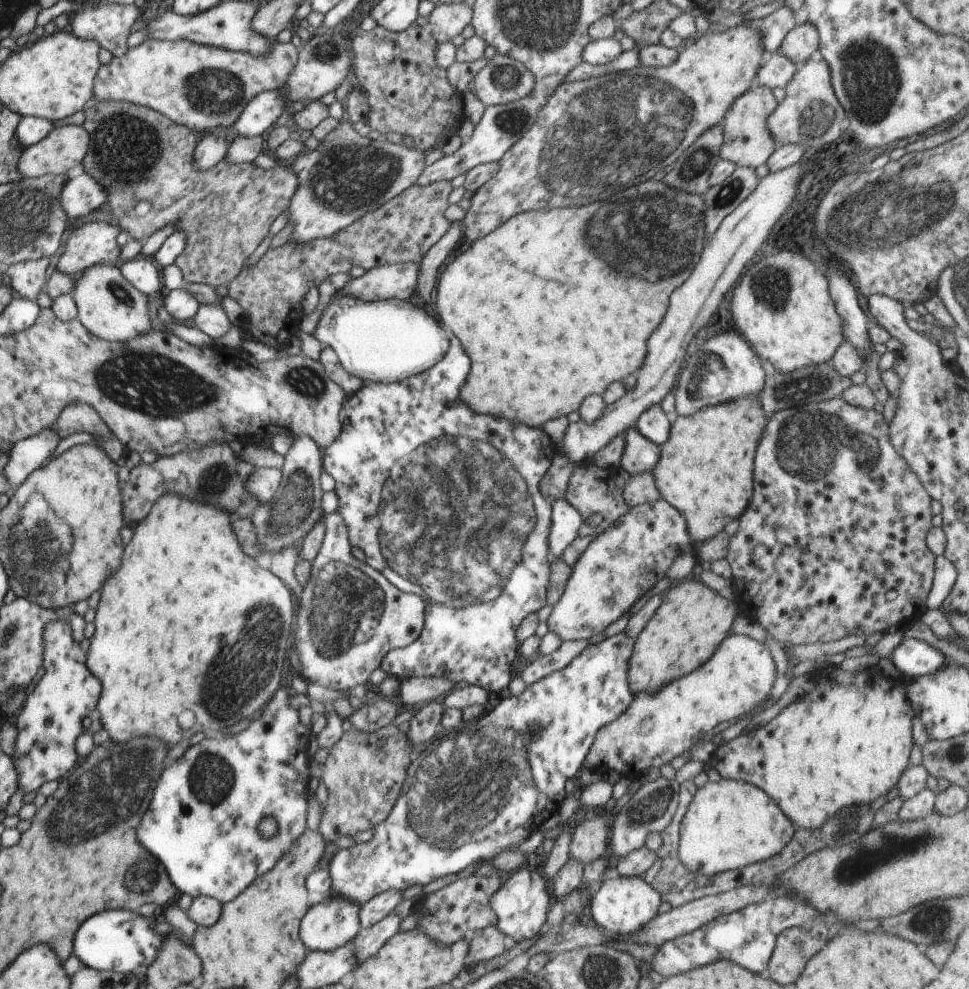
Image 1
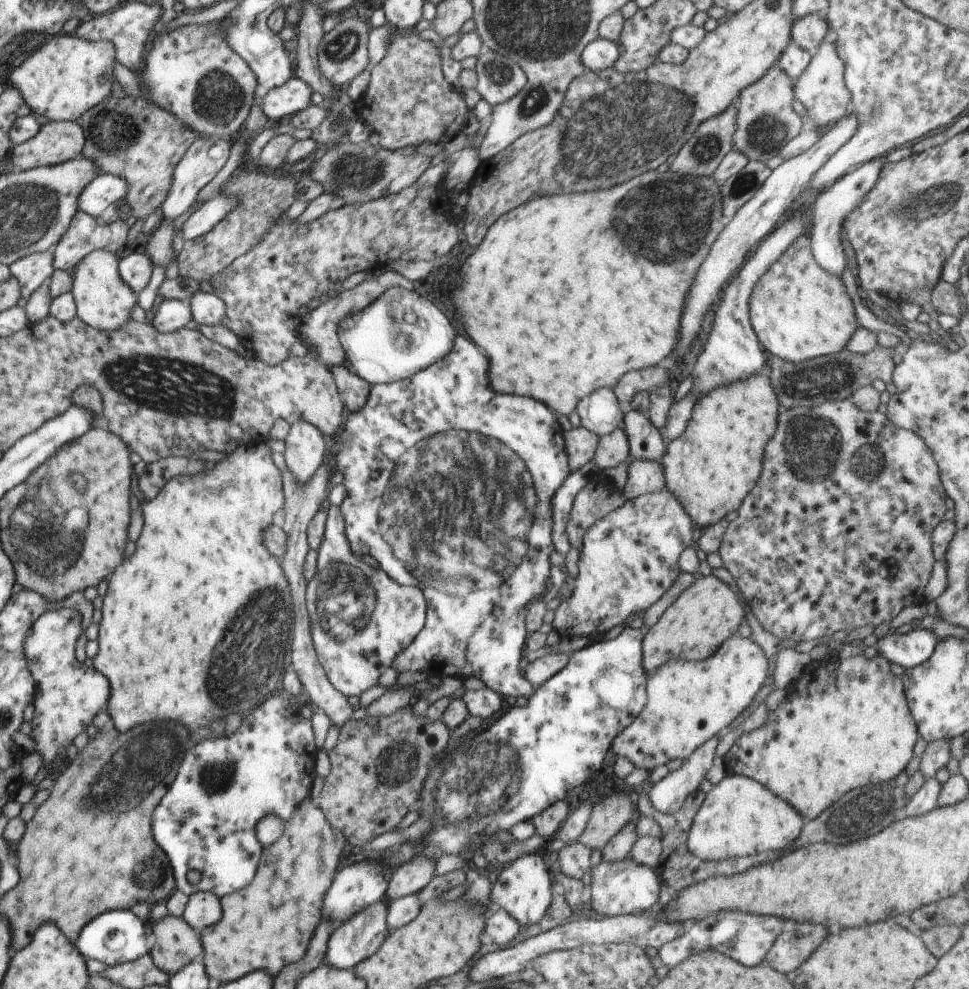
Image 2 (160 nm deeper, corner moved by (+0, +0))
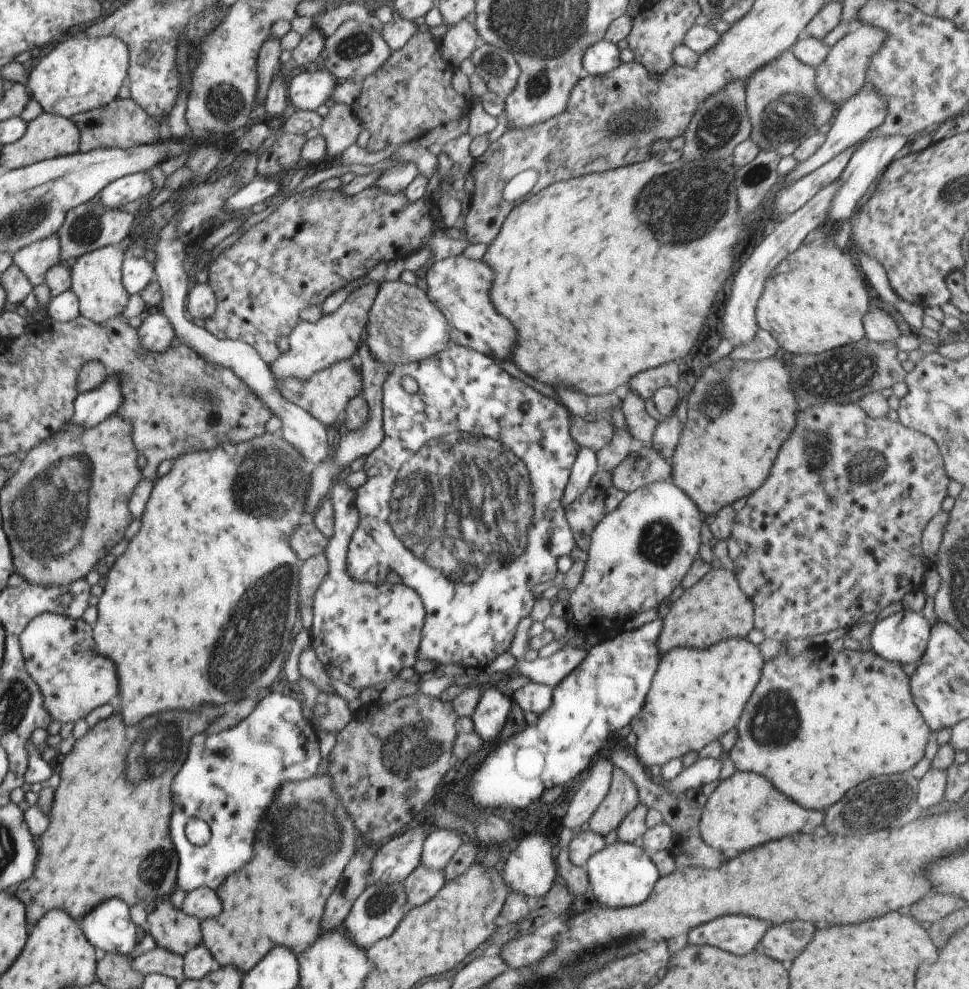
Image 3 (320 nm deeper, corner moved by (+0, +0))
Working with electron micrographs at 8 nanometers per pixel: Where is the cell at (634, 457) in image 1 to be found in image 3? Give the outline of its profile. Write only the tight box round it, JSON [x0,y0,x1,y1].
[620,389,658,447]

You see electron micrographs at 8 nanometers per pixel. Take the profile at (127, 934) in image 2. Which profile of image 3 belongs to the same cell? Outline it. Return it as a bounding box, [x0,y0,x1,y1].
[79,898,141,955]

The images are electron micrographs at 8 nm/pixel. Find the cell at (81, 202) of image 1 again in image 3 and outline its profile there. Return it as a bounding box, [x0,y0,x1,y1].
[96,172,151,208]

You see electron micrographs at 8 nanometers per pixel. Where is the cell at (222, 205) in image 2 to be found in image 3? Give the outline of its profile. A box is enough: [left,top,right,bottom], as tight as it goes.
[224,178,282,212]

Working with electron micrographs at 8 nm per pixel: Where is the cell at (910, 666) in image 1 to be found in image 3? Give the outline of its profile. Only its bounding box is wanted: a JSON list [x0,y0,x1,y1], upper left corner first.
[869,608,931,665]

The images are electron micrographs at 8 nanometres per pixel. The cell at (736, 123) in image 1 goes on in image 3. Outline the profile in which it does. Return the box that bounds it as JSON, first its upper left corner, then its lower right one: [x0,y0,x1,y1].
[745,48,838,150]

